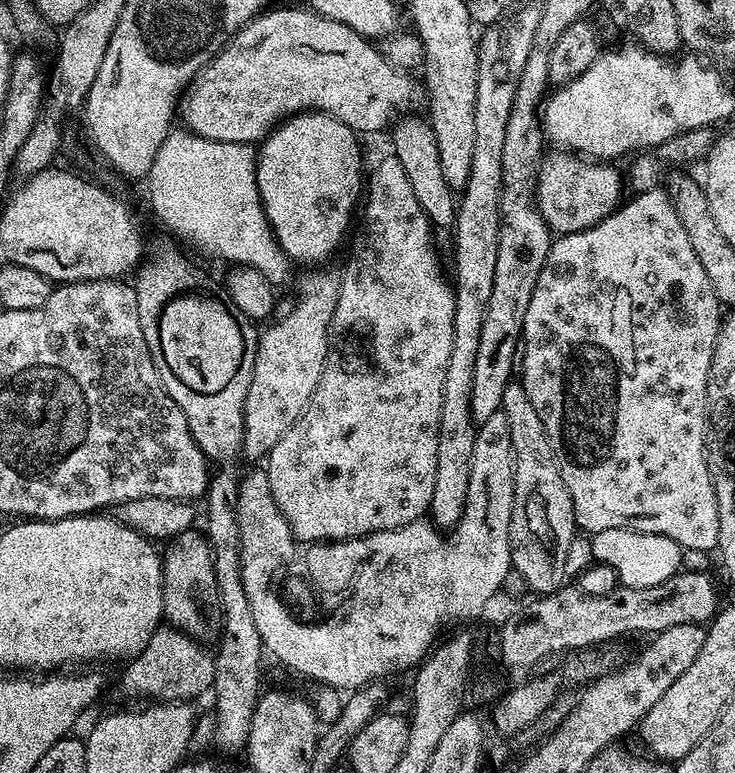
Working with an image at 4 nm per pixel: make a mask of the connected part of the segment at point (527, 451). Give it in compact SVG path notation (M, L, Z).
M513 382L506 386L506 394L502 394L502 411L510 422L510 446L514 446L514 506L510 518L512 567L517 573L520 571L524 575L524 580L533 588L533 593L547 594L561 587L566 580L562 571L566 550L578 535L574 502L570 498L570 490L566 490L566 482L562 478L554 446L550 446L546 426L542 426L542 418L538 418L538 410L534 410L534 402L530 402L523 383Z

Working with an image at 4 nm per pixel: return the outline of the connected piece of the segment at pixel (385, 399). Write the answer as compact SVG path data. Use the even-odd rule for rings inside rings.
M394 154L377 166L372 172L372 189L368 192L368 205L364 208L364 225L360 228L360 241L344 268L344 277L339 277L340 293L332 319L328 363L320 385L314 390L312 401L306 410L282 434L278 446L266 457L266 471L270 478L270 490L278 510L292 527L293 537L297 541L327 542L352 540L370 535L372 532L394 531L407 524L415 525L420 515L427 513L434 498L434 474L438 471L438 426L442 418L442 382L446 382L446 362L450 359L450 345L454 343L454 298L453 285L444 277L444 268L440 265L440 256L436 253L436 244L432 241L432 228L428 225L429 213L421 208L406 178L406 170Z

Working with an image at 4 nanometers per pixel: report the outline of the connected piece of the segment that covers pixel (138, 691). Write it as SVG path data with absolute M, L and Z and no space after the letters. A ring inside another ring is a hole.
M161 626L146 642L139 656L127 661L124 688L132 696L153 696L156 702L192 702L195 696L206 693L216 676L216 661L204 653L205 645L185 632L171 626Z

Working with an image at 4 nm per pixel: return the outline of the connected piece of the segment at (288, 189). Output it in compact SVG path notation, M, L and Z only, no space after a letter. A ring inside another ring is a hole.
M305 112L281 123L263 141L257 189L276 240L285 253L316 258L335 246L345 228L360 184L357 133L325 112Z

